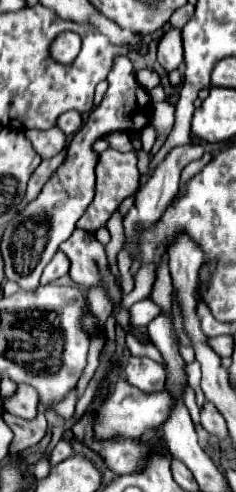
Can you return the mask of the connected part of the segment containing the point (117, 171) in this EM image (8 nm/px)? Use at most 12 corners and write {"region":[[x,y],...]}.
{"region":[[106,149],[96,165],[96,195],[78,229],[106,227],[138,189],[134,151]]}

